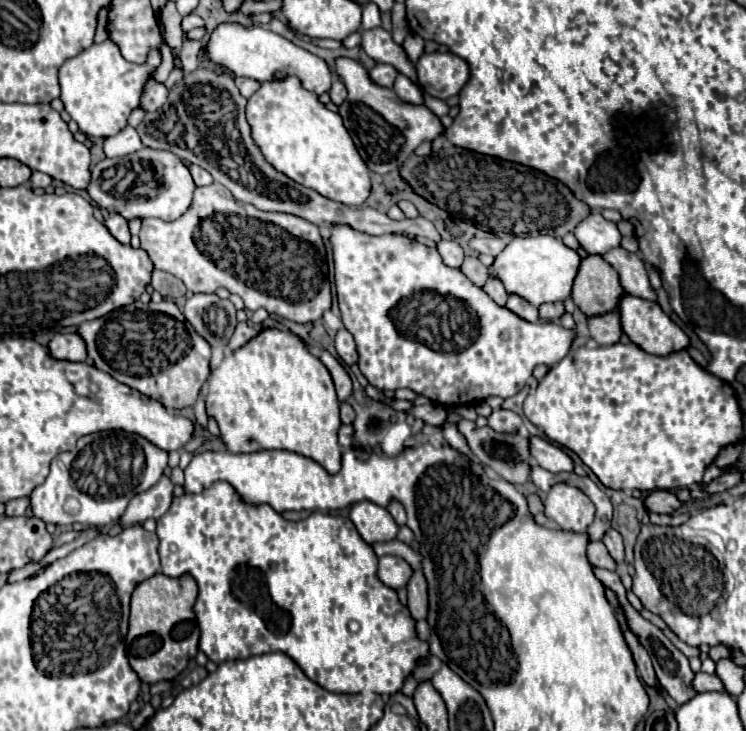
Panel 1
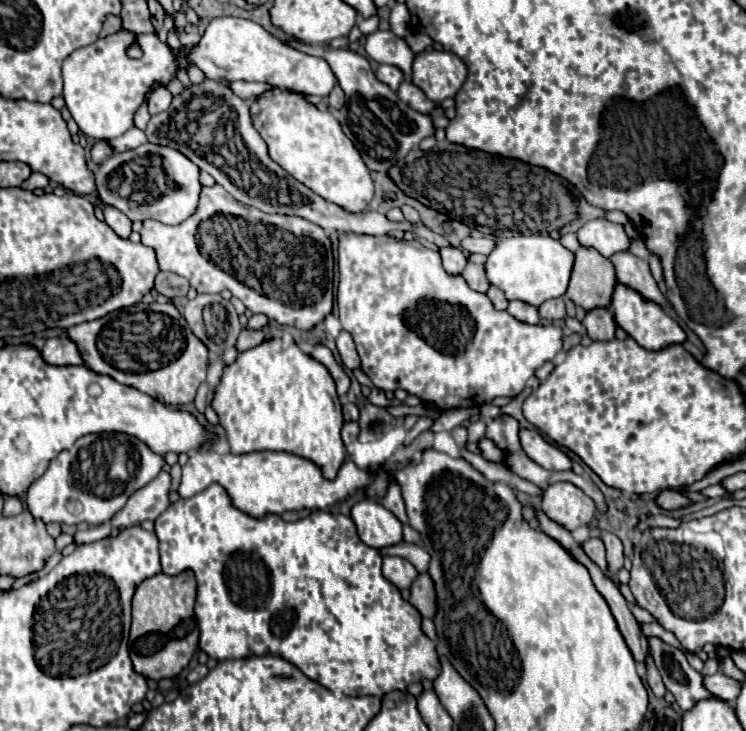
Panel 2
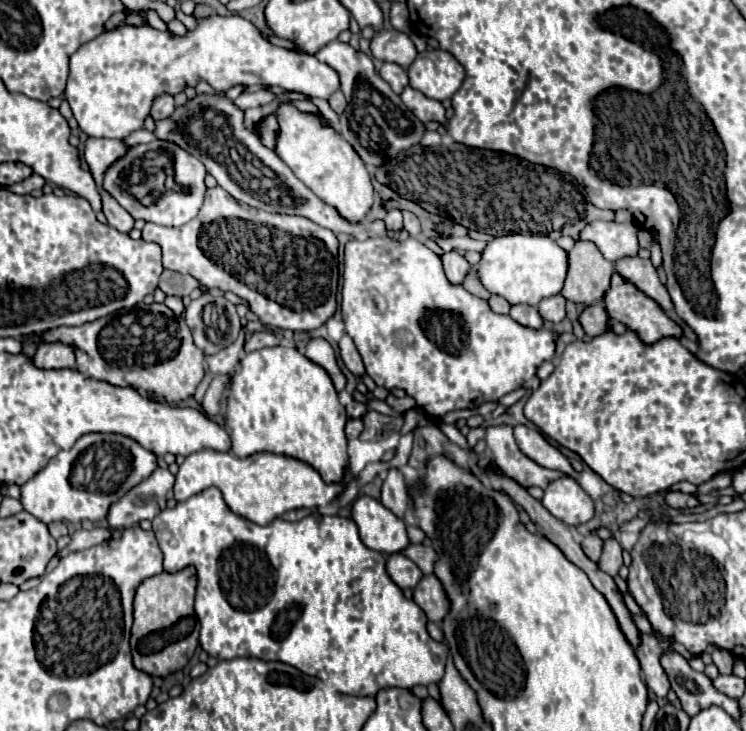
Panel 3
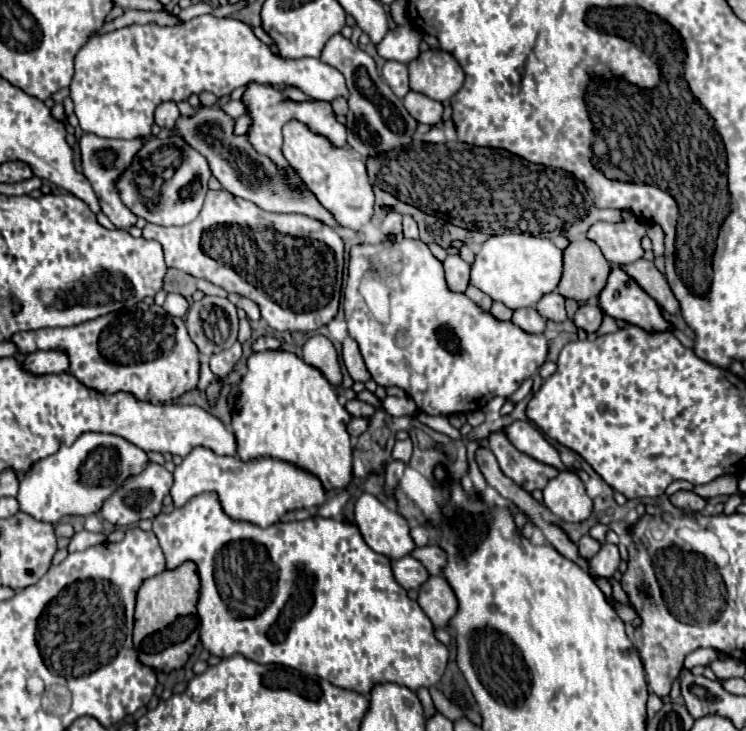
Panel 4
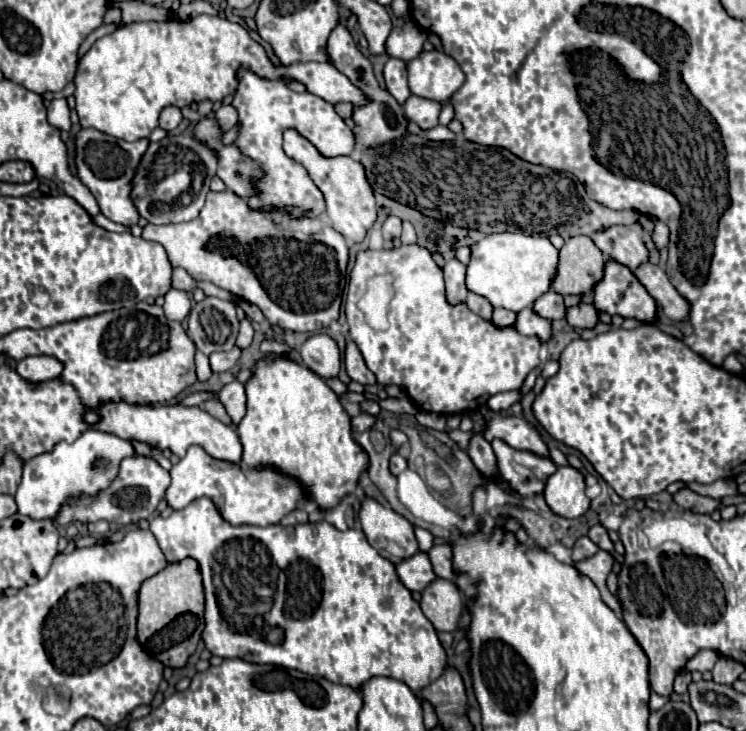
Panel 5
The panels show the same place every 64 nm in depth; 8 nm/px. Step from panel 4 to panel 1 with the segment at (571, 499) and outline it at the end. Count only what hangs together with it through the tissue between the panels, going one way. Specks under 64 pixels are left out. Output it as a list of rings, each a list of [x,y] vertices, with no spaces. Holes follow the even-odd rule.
[[[556,484],[548,492],[544,512],[562,530],[570,532],[584,532],[594,520],[594,504],[590,498],[582,490],[566,484]]]

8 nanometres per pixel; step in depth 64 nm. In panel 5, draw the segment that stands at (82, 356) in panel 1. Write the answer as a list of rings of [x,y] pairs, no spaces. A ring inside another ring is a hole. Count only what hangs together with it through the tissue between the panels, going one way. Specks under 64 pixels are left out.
[[[28,356],[18,362],[16,372],[32,382],[42,382],[42,380],[52,380],[58,378],[62,372],[64,364],[56,360],[54,356]]]

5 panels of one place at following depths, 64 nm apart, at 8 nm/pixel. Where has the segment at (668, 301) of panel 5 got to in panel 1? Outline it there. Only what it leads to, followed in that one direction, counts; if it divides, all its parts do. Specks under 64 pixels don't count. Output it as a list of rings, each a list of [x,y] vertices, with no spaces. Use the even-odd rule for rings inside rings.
[[[618,246],[618,248],[604,252],[602,256],[620,274],[622,288],[628,294],[644,298],[644,300],[656,300],[656,292],[650,288],[648,272],[646,272],[646,266],[644,266],[644,260],[640,258],[640,254],[628,252],[622,246]]]

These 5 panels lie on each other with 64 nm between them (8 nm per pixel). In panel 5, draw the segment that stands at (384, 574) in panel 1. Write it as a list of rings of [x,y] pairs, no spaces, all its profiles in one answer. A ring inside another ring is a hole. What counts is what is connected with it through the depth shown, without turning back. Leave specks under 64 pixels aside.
[[[416,552],[416,556],[404,558],[400,564],[396,564],[396,572],[400,582],[412,592],[422,592],[436,578],[424,552]]]

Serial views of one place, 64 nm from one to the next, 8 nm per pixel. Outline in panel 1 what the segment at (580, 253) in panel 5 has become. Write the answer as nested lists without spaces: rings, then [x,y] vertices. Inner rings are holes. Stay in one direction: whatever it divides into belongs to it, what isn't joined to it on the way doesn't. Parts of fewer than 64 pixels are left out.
[[[602,256],[582,258],[578,276],[572,288],[574,304],[588,316],[602,316],[618,310],[624,298],[618,272],[602,260]]]

